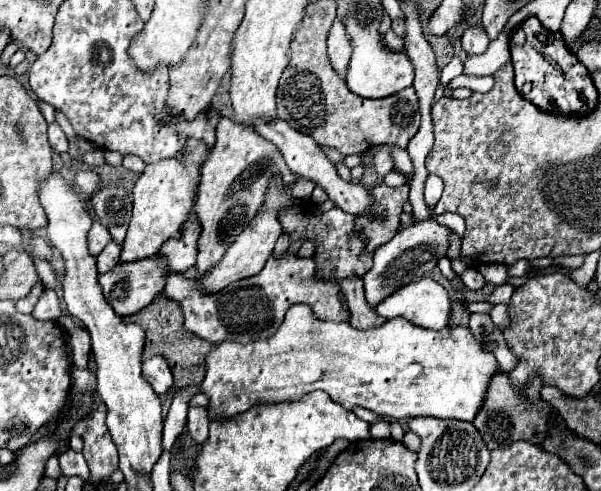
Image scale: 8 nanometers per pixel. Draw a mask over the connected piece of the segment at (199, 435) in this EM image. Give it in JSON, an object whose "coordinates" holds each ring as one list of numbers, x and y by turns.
{"coordinates":[[191,407,187,415,187,433,197,443,203,445,209,437,209,421,205,407]]}

